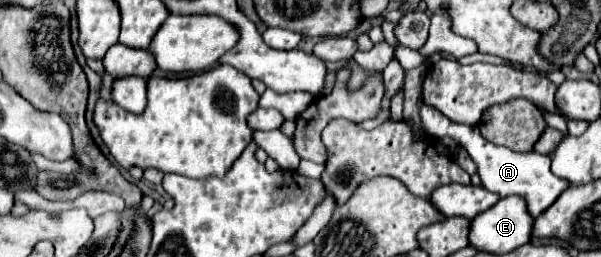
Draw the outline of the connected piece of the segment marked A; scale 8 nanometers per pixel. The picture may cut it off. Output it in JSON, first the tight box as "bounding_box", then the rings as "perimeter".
{"bounding_box":[420,104,570,218],"perimeter":[[[422,104],[420,120],[422,120],[422,126],[426,128],[426,132],[430,136],[436,136],[436,138],[448,136],[467,150],[470,157],[477,164],[477,174],[486,190],[498,194],[500,198],[506,198],[506,196],[512,196],[512,194],[522,196],[526,200],[530,216],[534,216],[534,218],[540,216],[570,186],[566,180],[562,180],[562,178],[558,178],[550,172],[550,158],[548,156],[542,156],[542,154],[536,154],[536,152],[520,154],[520,152],[512,152],[504,146],[496,146],[496,144],[486,142],[482,138],[478,126],[454,124],[444,114],[440,114],[436,108],[432,108],[428,104]]]}

